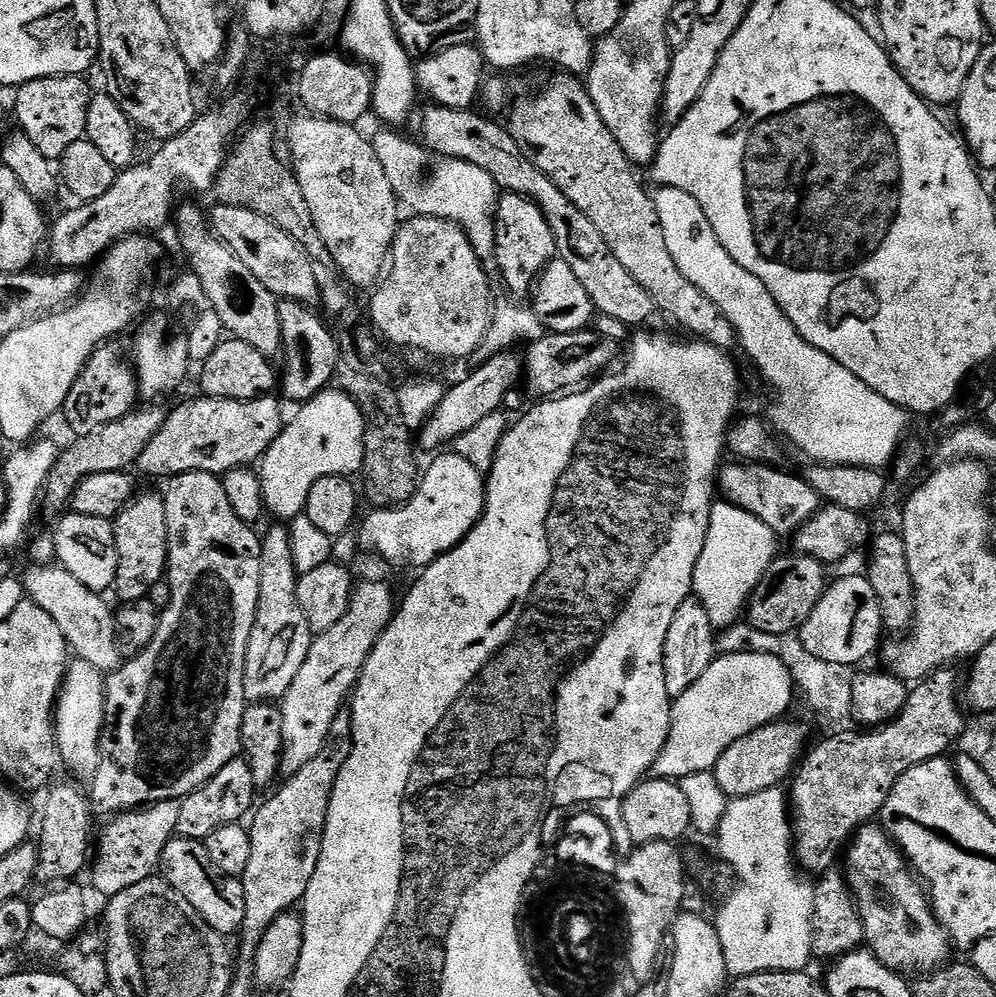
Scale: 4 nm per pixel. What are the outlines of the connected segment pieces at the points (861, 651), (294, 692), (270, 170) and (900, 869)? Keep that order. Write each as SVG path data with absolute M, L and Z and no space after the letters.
M867 575L844 576L827 585L824 597L814 606L810 618L798 629L802 645L806 650L825 662L836 662L851 666L858 665L872 651L882 644L880 635L885 635L886 629L882 620L881 609L878 607L874 589Z
M357 583L347 601L341 620L313 639L302 668L284 691L279 710L282 716L282 768L288 774L307 769L324 751L330 740L332 724L356 686L361 669L372 652L380 633L394 615L394 600L387 583Z
M249 127L235 141L234 147L227 153L220 175L215 179L214 193L221 204L238 206L262 214L262 218L270 218L274 226L286 230L290 238L294 238L300 247L309 253L321 251L317 227L310 218L309 207L302 198L302 191L293 176L292 169L276 154L274 135L271 127Z
M880 826L861 827L851 837L843 860L844 872L848 875L850 890L848 892L856 905L857 912L860 913L864 938L872 955L881 960L887 968L899 970L904 974L909 974L908 972L925 974L939 969L948 960L946 958L948 956L948 940L950 941L949 933L944 925L936 919L925 885L918 879L908 861L904 859L904 853L896 847L892 837Z

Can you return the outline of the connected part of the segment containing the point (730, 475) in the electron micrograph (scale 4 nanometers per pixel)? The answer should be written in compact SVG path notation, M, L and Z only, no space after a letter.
M732 463L725 465L718 476L718 486L722 488L723 497L731 504L757 516L778 536L791 535L813 515L820 510L822 501L820 495L809 486L807 479L796 478L784 472L778 472L772 466L760 466L756 471L746 464Z

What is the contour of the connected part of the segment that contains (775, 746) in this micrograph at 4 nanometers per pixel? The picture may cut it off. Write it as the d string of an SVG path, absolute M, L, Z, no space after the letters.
M784 723L765 727L743 740L737 740L724 751L714 775L728 798L754 795L764 789L775 788L788 771L793 771L792 763L804 744L804 736L794 725Z

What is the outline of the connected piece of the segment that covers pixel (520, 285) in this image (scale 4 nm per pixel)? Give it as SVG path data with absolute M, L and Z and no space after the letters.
M514 192L501 195L495 220L496 254L505 284L514 297L527 297L547 262L557 255L554 234L535 201Z

